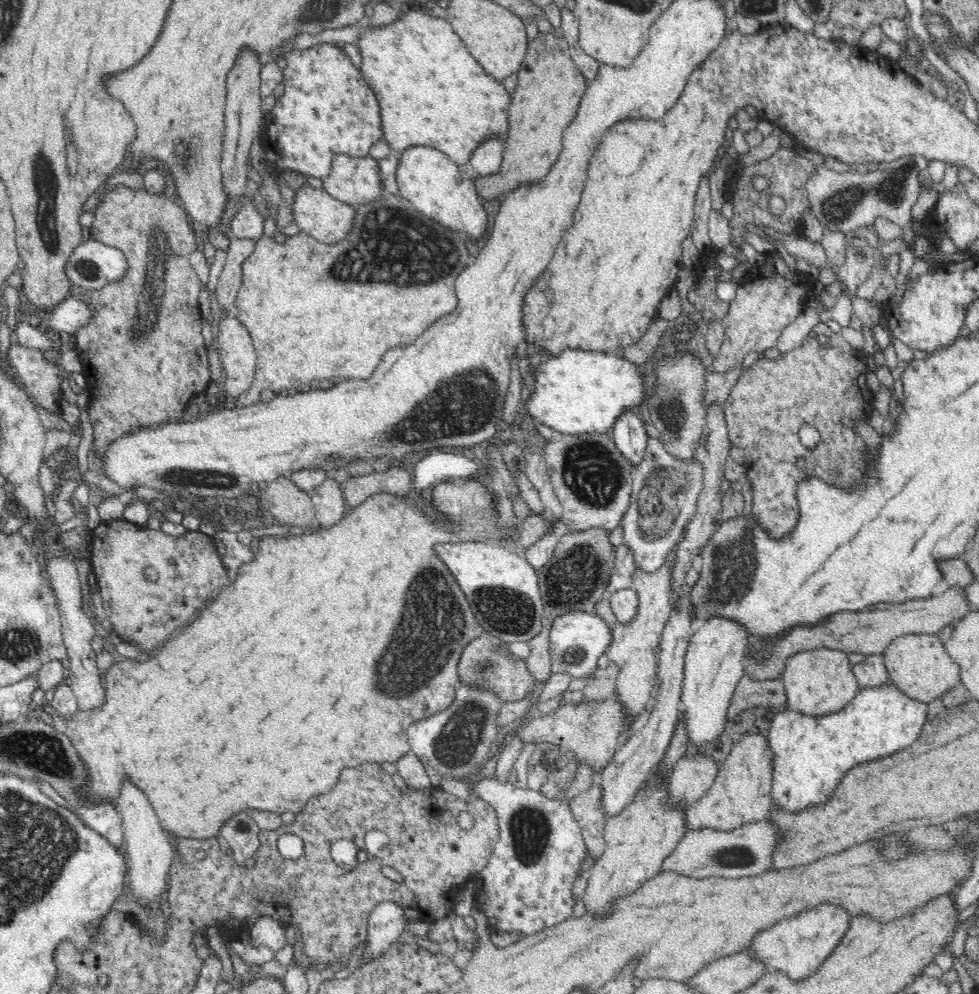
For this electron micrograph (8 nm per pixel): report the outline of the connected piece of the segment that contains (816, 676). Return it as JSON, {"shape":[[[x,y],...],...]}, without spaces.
{"shape":[[[820,647],[792,654],[781,673],[787,696],[784,706],[808,716],[826,716],[842,710],[856,696],[859,688],[856,677],[852,674],[852,666],[847,653],[841,650]]]}

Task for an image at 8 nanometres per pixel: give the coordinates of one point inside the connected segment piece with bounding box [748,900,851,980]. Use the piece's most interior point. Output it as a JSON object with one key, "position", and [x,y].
{"position":[797,946]}

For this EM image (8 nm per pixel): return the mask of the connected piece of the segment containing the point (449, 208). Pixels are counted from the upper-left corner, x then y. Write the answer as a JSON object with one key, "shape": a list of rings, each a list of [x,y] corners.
{"shape":[[[411,146],[400,152],[395,172],[401,196],[422,214],[446,228],[465,234],[467,241],[478,240],[486,230],[488,218],[472,178],[460,172],[458,165],[441,150],[429,146]]]}

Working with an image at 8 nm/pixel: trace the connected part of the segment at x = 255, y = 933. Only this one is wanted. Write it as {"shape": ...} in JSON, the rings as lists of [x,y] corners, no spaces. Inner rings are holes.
{"shape":[[[270,915],[259,916],[248,932],[247,940],[254,947],[266,946],[273,954],[287,945],[289,933]]]}

